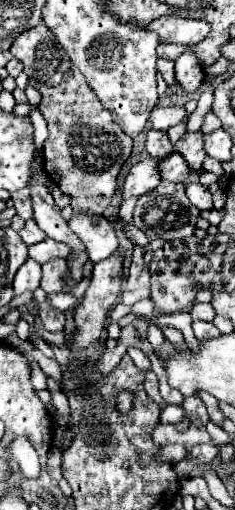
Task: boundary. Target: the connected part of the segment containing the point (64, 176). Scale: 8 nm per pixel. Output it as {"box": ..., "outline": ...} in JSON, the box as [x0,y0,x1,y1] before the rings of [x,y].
{"box":[39,70,133,212],"outline":[[[79,70],[55,88],[43,86],[39,110],[49,126],[49,138],[43,144],[47,176],[71,198],[73,210],[105,212],[115,192],[117,174],[131,154],[133,140],[111,120],[111,112],[99,104],[99,98],[91,92]]]}

